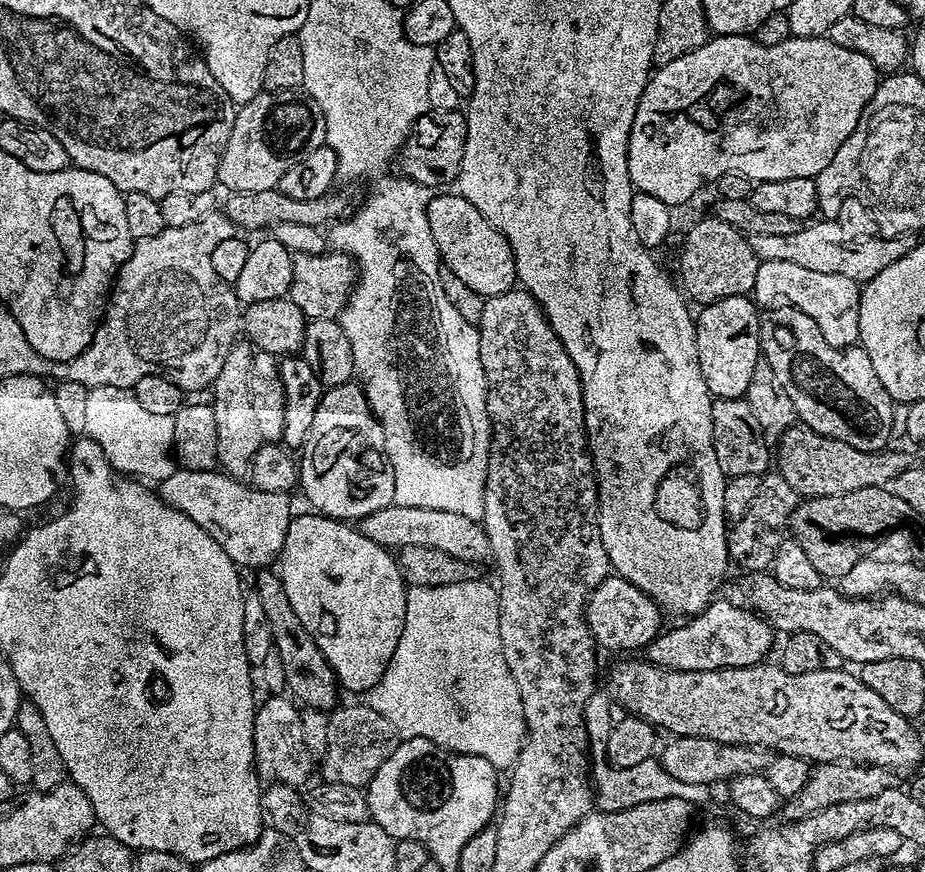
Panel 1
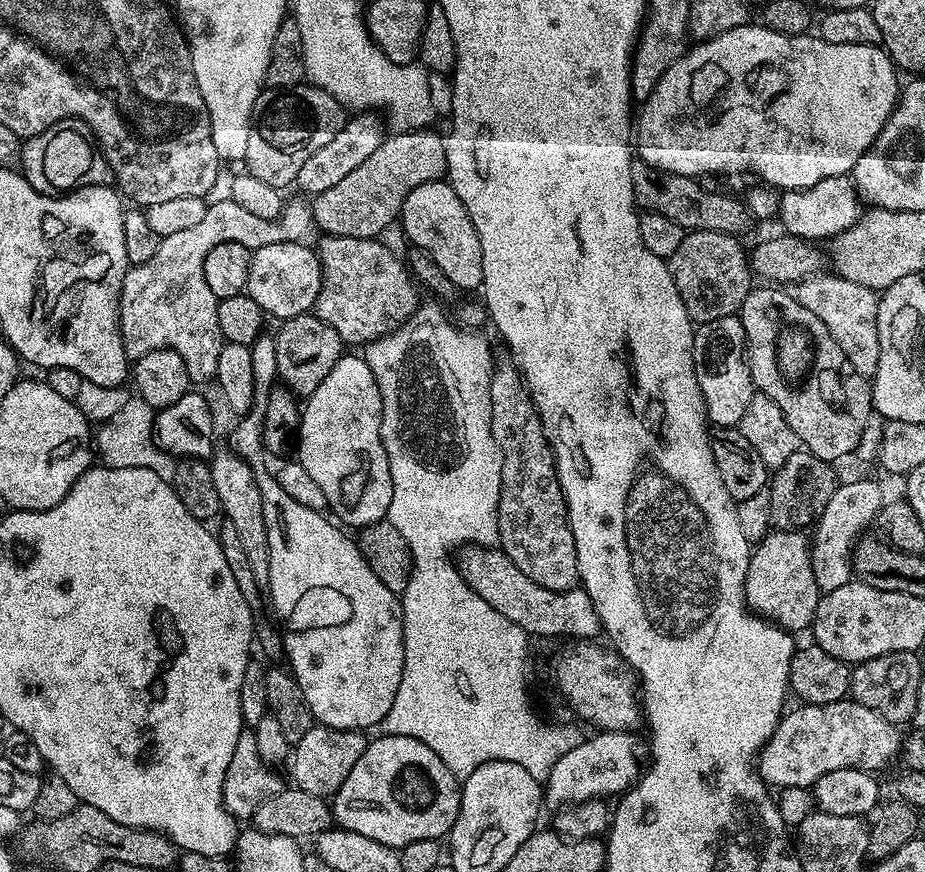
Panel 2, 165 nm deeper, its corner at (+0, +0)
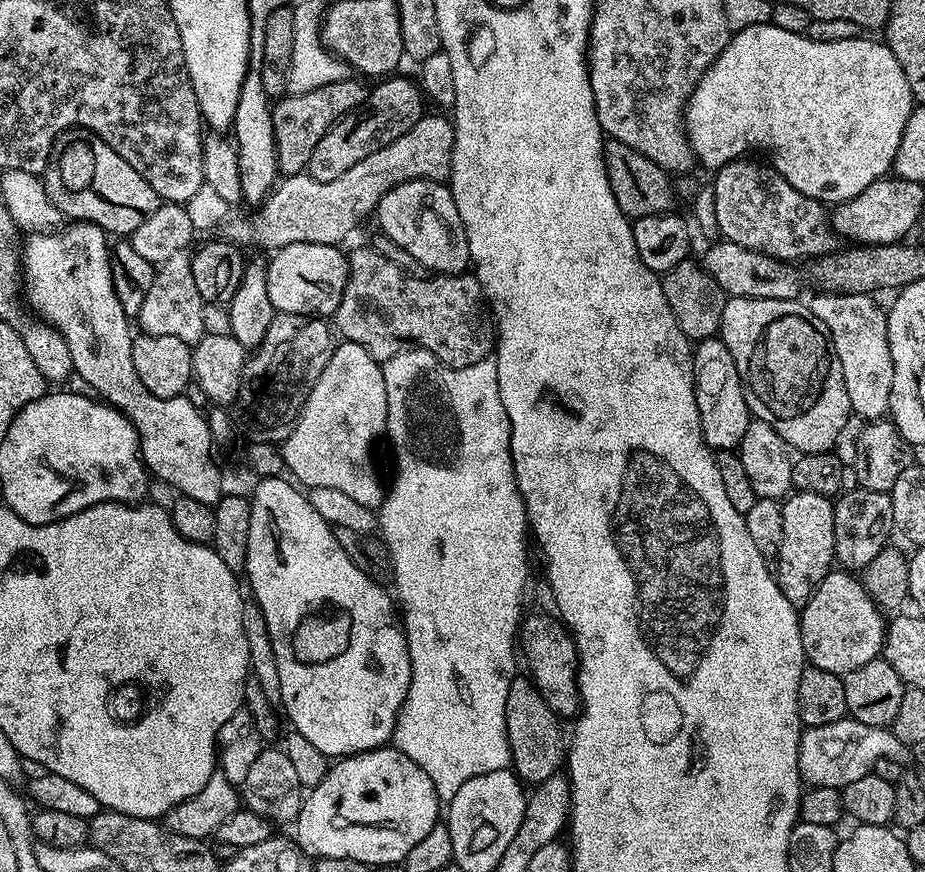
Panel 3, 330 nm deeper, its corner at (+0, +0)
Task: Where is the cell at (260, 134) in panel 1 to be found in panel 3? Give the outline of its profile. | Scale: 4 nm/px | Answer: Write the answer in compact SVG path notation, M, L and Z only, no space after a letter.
M349 78L330 82L318 90L310 90L297 96L285 94L271 105L277 166L284 176L303 173L310 162L310 154L314 154L314 146L322 142L322 138L331 130L333 124L341 116L353 112L355 108L362 106L362 102L366 102L370 88L369 85L363 84L363 79L360 80Z

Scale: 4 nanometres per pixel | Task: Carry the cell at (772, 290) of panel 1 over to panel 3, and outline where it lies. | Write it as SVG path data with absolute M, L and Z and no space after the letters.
M828 292L810 300L814 318L819 318L826 326L842 362L842 378L846 378L846 394L850 394L850 406L857 417L865 416L865 421L879 420L888 412L890 386L894 386L894 358L890 358L888 341L888 314L875 304L868 294L846 294Z

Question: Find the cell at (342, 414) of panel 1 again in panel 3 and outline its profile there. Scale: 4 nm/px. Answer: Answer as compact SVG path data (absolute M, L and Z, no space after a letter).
M354 342L337 343L326 370L310 390L294 430L282 445L284 466L291 479L305 489L330 486L354 498L358 506L379 509L384 503L385 481L380 481L372 451L388 430L386 382L381 361Z

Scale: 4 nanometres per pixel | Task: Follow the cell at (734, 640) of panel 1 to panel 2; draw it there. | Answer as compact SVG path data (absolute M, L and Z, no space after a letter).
M795 528L772 530L751 549L744 601L756 615L771 620L786 632L799 634L803 628L804 631L811 629L821 595L818 582L814 582L812 549L807 531Z

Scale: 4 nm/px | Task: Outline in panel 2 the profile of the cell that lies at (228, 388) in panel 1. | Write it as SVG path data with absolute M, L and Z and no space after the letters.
M231 450L223 451L217 451L210 460L214 490L218 490L220 499L220 510L227 520L234 522L238 538L242 538L246 562L250 562L250 570L254 570L256 581L264 586L267 585L270 570L270 546L266 534L266 518L262 518L262 494L258 494L256 473L241 456Z

